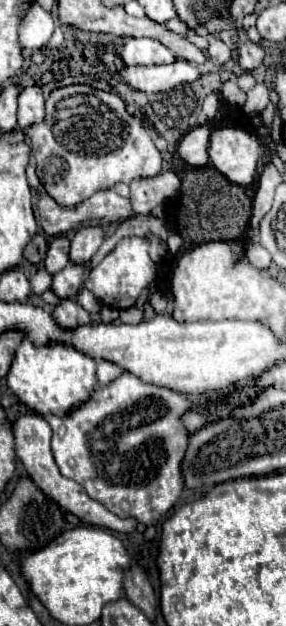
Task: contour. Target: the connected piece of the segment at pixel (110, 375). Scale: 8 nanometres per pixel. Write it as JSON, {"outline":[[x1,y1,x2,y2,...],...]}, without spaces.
{"outline":[[97,361,97,377,99,377,99,385,107,387,111,381,115,381,119,375,123,373,121,367,117,367,115,363,107,363,107,361]]}

